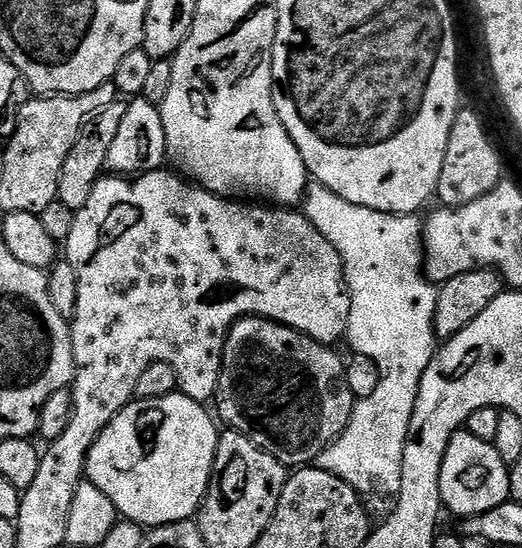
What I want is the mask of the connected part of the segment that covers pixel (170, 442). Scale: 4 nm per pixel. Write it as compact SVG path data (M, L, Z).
M179 390L171 392L166 398L133 399L105 426L102 434L98 434L88 452L86 479L98 486L110 502L114 502L117 513L123 519L133 520L145 529L193 519L208 489L216 447L220 441L217 421L213 413L208 413L204 408L207 407L201 401L191 400Z

